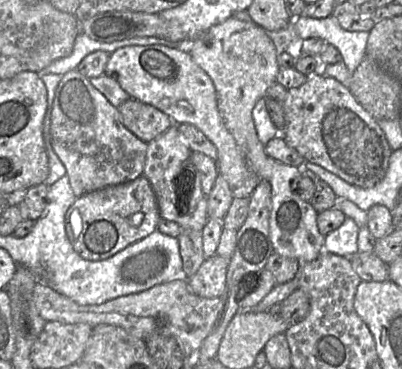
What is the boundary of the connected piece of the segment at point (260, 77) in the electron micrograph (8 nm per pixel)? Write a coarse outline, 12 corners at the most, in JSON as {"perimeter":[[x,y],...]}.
{"perimeter":[[230,17],[190,44],[246,163],[271,185],[273,252],[324,251],[300,176],[265,152],[252,111],[280,66],[266,30]]}

